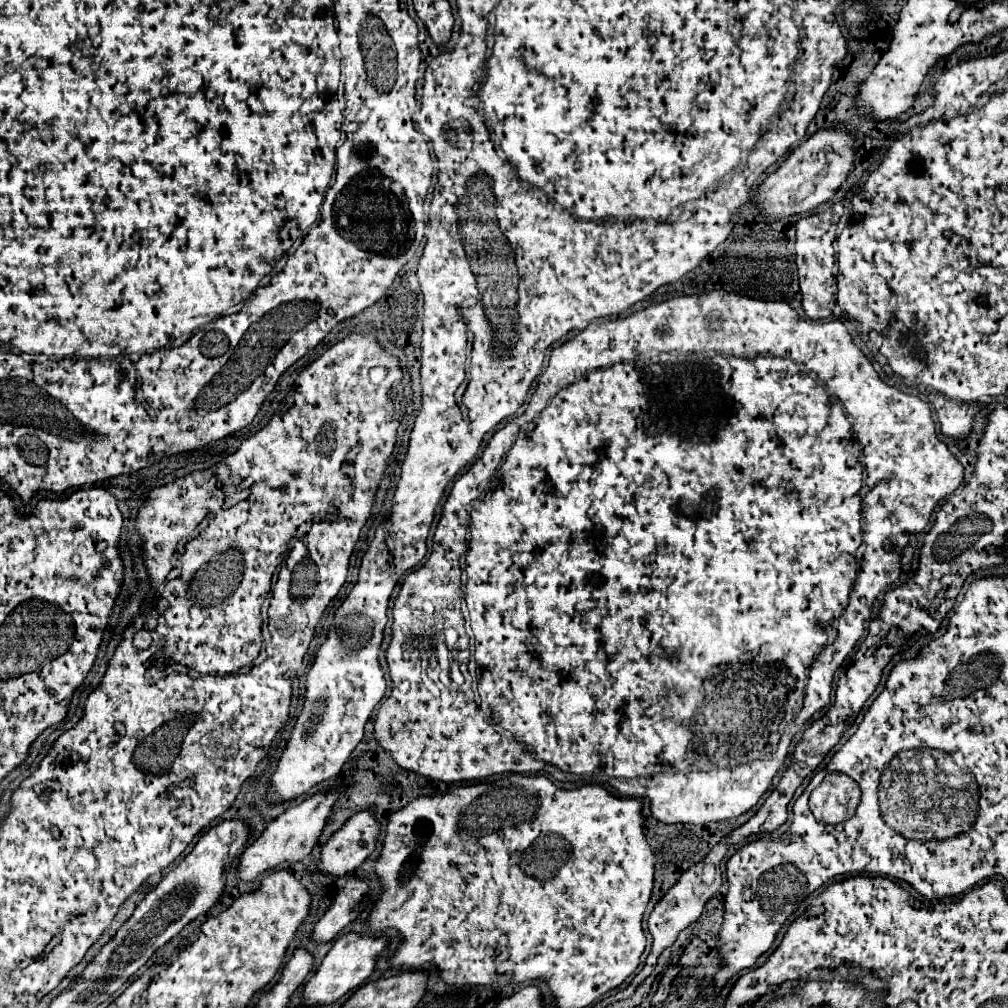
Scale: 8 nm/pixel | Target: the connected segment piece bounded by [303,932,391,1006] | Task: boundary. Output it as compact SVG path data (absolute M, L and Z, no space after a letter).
M349 932L349 934L341 936L335 942L335 946L327 952L327 956L323 958L315 976L305 984L305 990L303 990L305 1004L307 1006L329 1004L329 1002L335 1002L337 998L341 998L345 992L357 988L361 982L365 982L375 972L377 960L381 956L385 956L389 942L391 940L387 936L377 938L377 936L365 936L365 934L357 934L357 932Z

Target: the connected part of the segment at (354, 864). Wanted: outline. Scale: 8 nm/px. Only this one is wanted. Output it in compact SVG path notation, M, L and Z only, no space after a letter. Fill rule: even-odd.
M367 810L351 816L321 850L319 870L337 876L359 868L375 850L381 834L381 822Z

